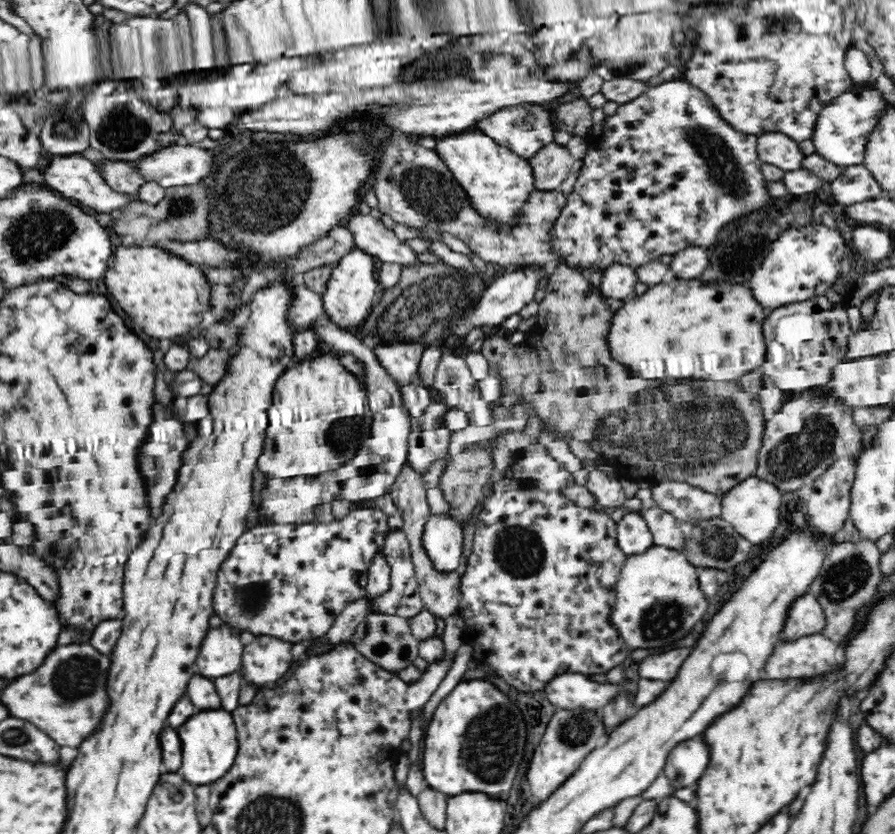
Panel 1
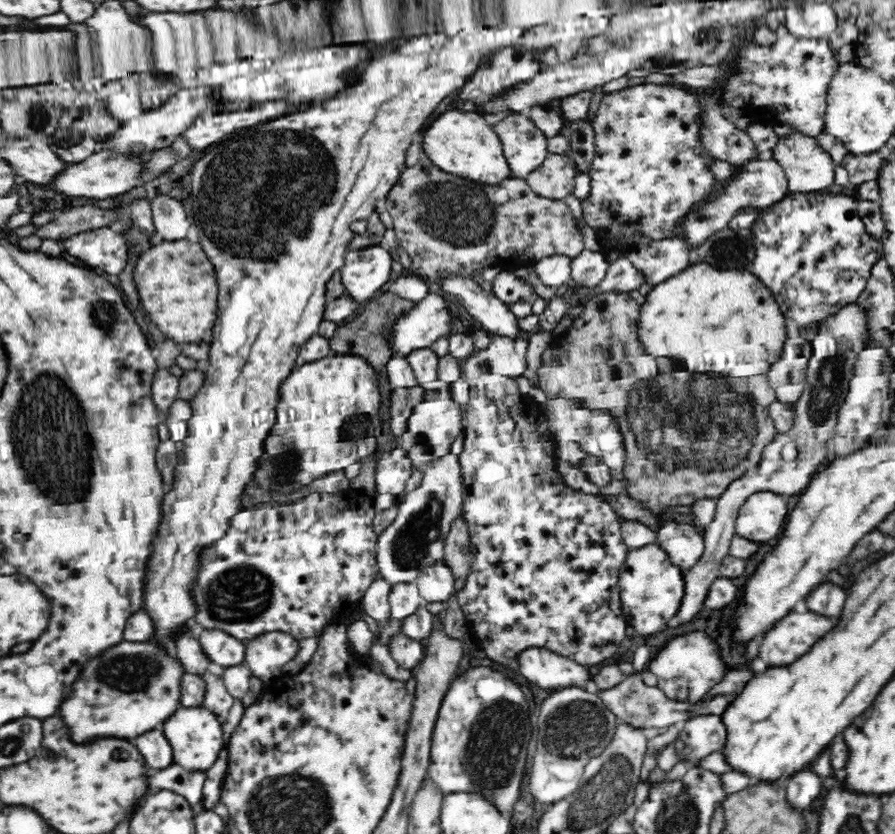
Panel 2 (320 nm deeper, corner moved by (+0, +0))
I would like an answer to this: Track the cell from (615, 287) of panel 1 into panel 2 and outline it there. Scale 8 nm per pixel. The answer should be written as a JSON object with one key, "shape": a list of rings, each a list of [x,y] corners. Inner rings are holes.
{"shape":[[[585,249],[576,259],[571,260],[571,277],[579,287],[595,288],[606,278],[609,253]]]}

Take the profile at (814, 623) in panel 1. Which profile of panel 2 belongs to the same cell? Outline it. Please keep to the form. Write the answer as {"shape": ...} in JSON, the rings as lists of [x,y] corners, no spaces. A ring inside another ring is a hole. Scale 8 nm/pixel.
{"shape":[[[830,583],[816,588],[808,596],[806,606],[810,612],[814,612],[818,616],[822,614],[826,618],[838,618],[842,614],[842,608],[844,608],[844,598],[846,598],[846,594],[842,592],[842,589]]]}

